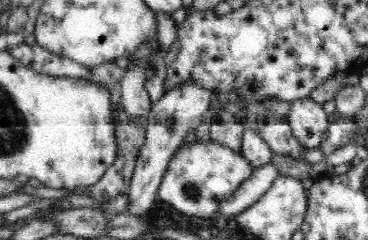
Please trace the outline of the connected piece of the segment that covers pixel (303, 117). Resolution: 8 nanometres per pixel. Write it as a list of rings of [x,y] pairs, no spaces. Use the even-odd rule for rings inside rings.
[[[298,99],[290,104],[288,116],[284,119],[293,130],[293,135],[298,138],[300,144],[306,148],[318,148],[325,141],[328,134],[331,113],[326,112],[322,105],[314,103],[312,99]]]

